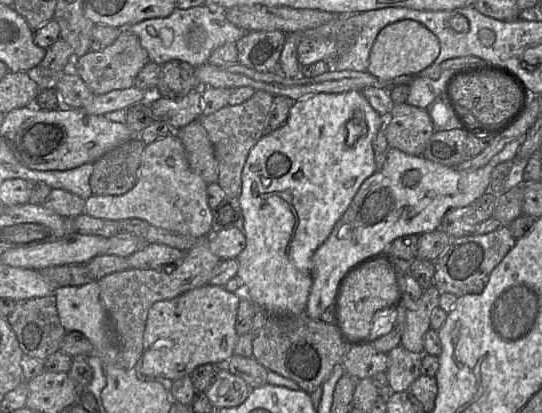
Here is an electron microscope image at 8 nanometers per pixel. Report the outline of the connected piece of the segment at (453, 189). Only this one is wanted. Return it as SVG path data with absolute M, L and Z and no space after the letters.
M524 137L513 140L484 167L473 171L441 165L423 156L412 156L390 148L383 168L362 183L330 236L313 255L313 284L306 306L307 314L313 319L321 319L323 312L331 306L341 277L351 266L386 251L391 242L403 235L422 235L440 229L448 210L468 206L480 198L490 189L493 169L502 162L515 159Z

